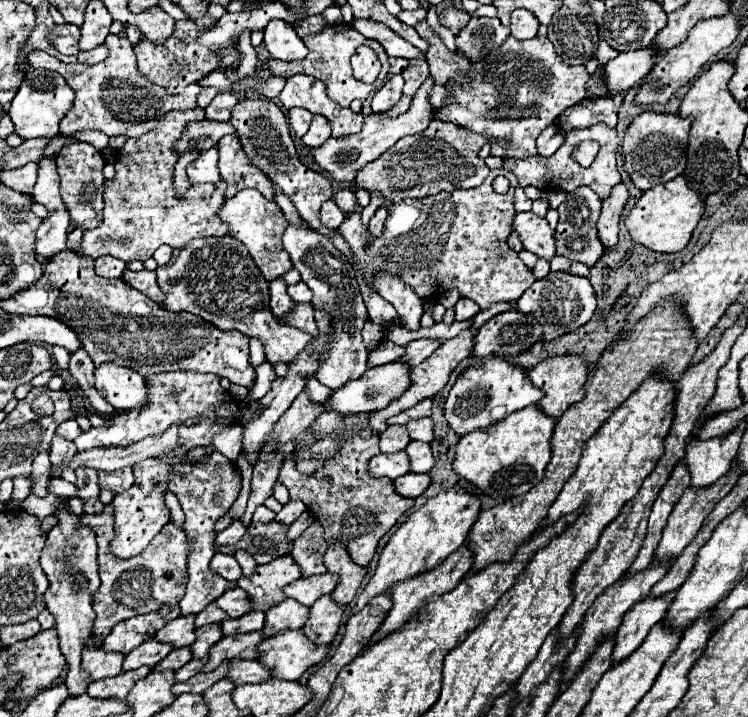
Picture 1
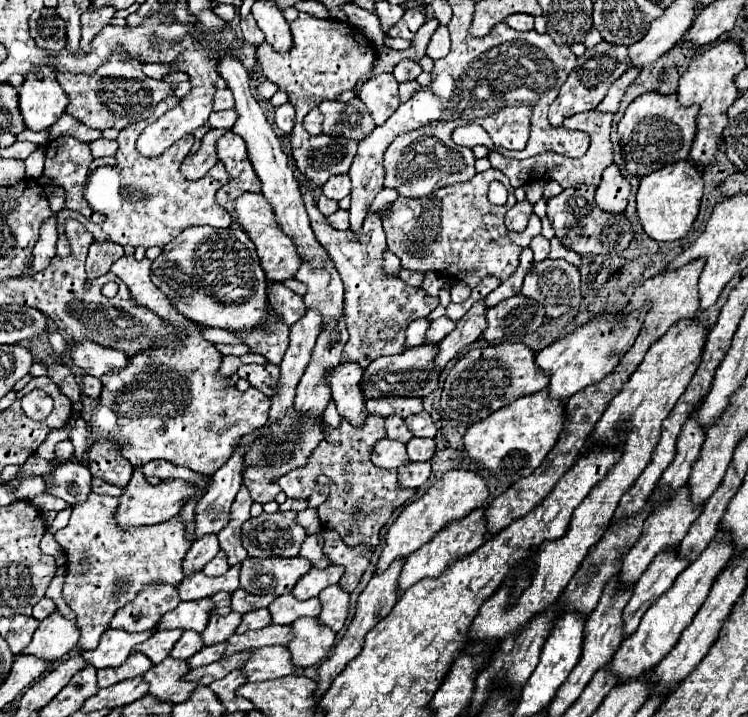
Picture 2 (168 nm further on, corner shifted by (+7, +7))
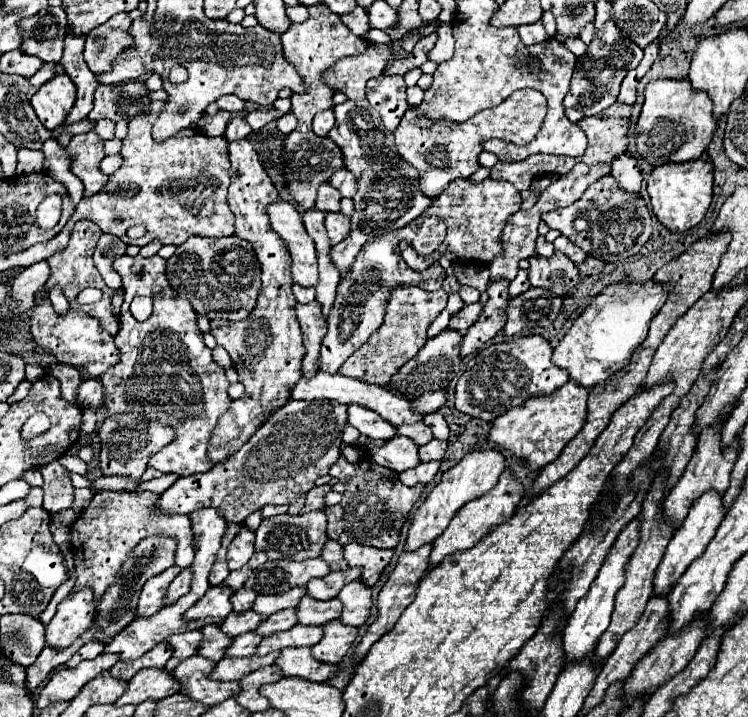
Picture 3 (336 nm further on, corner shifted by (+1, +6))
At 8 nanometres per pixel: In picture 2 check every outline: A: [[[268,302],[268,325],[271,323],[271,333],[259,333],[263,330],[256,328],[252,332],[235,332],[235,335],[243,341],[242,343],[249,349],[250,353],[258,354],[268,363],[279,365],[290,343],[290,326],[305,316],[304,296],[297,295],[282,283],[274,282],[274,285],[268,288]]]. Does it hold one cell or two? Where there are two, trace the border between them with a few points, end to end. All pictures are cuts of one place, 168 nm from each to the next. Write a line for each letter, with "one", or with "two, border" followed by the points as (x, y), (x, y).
A: two, border (269, 304), (278, 315), (289, 326)

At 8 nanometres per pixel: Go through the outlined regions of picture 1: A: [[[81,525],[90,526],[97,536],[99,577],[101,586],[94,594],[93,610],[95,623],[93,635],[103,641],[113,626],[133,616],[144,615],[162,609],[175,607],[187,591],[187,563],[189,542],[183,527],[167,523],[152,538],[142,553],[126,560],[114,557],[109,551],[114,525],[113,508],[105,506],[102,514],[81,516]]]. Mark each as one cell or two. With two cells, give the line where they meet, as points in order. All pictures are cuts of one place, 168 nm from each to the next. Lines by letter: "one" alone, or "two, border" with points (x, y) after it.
A: one

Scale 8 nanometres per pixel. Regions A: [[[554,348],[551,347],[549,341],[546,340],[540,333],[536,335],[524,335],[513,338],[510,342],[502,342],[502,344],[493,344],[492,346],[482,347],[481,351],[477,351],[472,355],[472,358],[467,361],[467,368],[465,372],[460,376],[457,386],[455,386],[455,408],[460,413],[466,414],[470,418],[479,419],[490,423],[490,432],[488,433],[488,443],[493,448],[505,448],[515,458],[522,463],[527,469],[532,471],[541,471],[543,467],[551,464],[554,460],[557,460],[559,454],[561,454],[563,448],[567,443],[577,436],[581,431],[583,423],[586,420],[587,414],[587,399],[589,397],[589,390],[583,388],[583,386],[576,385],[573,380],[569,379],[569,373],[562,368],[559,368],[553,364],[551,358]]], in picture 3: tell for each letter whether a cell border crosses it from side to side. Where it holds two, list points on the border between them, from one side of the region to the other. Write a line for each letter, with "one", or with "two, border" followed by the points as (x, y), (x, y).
A: two, border (569, 380), (547, 395), (530, 396), (523, 403), (512, 406), (490, 423)

